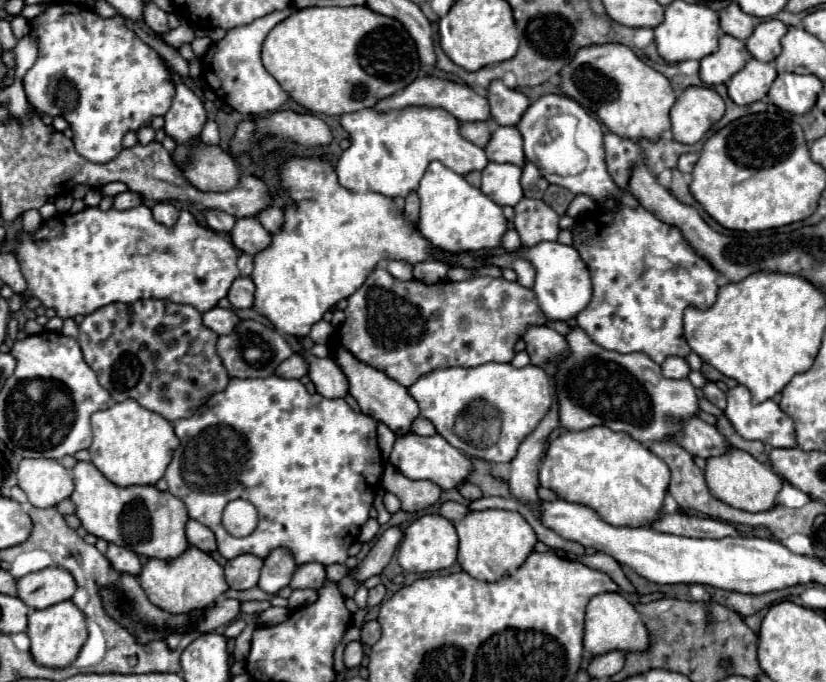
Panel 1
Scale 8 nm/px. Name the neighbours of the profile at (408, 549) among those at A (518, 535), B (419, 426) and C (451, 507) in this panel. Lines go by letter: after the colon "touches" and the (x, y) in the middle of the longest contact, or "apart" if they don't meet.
A: touches (458, 541)
B: apart
C: touches (445, 518)

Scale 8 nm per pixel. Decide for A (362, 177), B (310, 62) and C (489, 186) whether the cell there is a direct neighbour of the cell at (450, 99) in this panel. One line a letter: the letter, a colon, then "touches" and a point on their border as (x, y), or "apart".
A: touches (420, 105)
B: touches (396, 92)
C: apart

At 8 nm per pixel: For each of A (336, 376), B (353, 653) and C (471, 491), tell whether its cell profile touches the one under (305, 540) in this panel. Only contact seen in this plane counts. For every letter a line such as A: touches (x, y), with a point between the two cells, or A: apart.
A: touches (328, 397)
B: apart
C: apart

